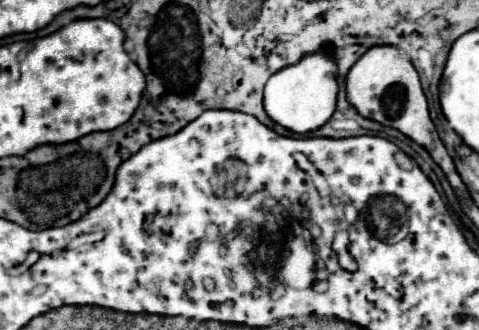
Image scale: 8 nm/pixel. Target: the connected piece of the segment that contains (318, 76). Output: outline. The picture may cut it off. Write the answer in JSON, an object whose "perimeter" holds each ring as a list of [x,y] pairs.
{"perimeter":[[[331,53],[307,55],[305,59],[301,59],[301,63],[283,67],[281,71],[269,77],[263,95],[267,115],[275,123],[293,133],[311,133],[323,127],[331,119],[335,103],[337,103],[337,65],[333,63]]]}

